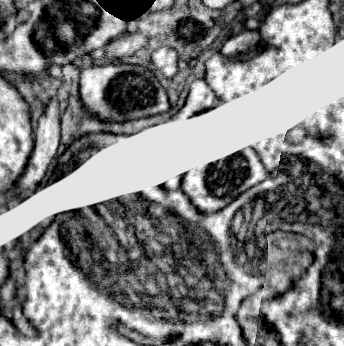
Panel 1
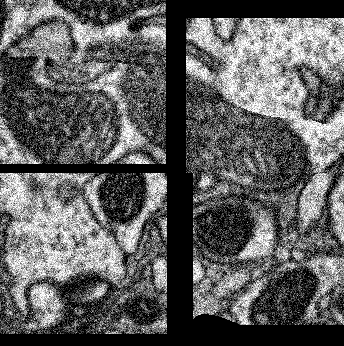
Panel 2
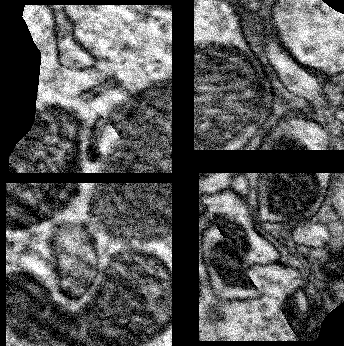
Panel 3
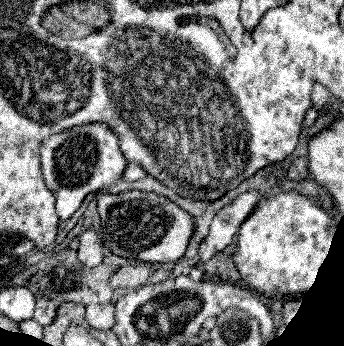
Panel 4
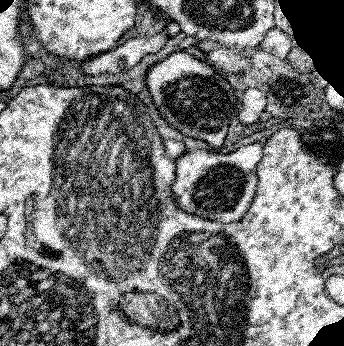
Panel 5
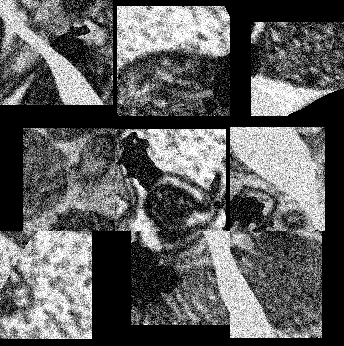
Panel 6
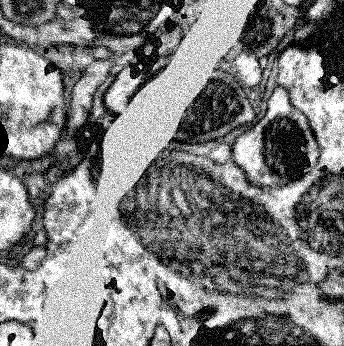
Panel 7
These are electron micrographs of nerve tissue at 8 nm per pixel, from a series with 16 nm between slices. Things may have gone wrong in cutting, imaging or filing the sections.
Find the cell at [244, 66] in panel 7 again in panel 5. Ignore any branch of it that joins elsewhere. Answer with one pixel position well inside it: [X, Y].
[254, 102]

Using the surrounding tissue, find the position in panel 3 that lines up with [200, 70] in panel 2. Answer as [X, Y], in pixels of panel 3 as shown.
[110, 97]

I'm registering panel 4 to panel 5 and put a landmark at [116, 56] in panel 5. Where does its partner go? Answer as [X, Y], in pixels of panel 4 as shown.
[232, 222]

